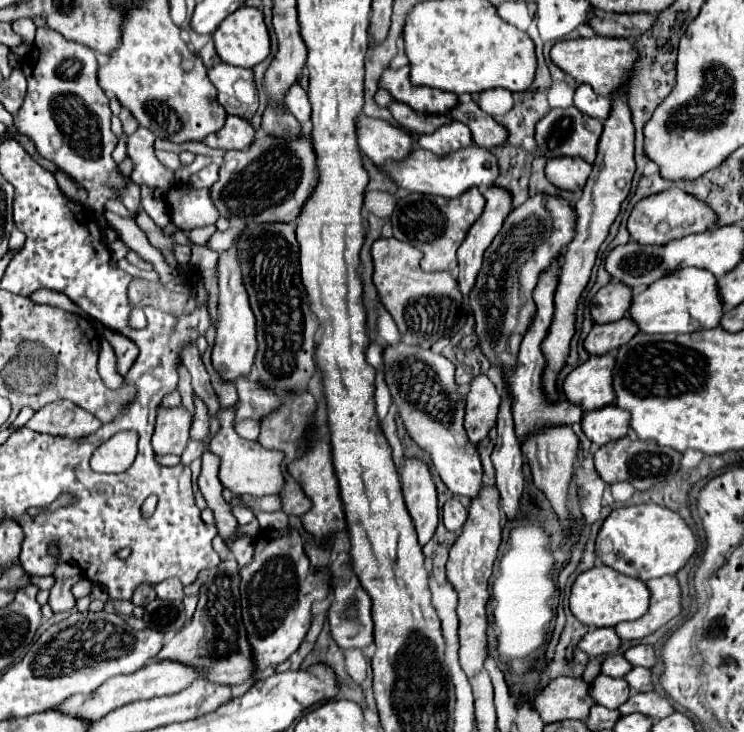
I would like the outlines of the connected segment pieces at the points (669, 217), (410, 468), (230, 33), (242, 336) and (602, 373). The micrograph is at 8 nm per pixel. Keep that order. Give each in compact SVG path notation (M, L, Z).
M671 188L659 194L653 194L649 198L643 198L639 204L635 204L627 230L631 234L631 240L639 244L667 244L671 240L695 234L695 232L705 232L717 226L717 216L703 204L703 200L695 200L695 196L683 192L681 188Z
M407 458L401 474L401 484L405 506L409 510L409 516L413 518L419 544L425 546L433 538L439 520L437 492L427 464L423 464L421 460Z
M241 6L233 14L229 14L219 24L219 28L213 32L213 42L215 42L217 56L223 62L227 62L231 66L249 68L249 70L271 54L271 38L269 38L265 20L263 20L263 12L259 8L251 8L251 6Z
M223 252L217 260L217 272L219 272L219 324L217 324L217 338L215 338L211 360L213 360L213 368L221 374L223 380L235 382L239 376L249 374L253 356L257 352L255 316L249 306L247 290L243 288L237 256Z
M591 356L587 362L579 364L563 384L569 402L583 406L583 410L597 410L605 406L603 402L613 402L615 392L611 384L615 368L615 356Z

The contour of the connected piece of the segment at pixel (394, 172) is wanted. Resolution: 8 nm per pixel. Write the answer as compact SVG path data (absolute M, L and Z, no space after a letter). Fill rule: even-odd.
M471 144L463 150L445 154L445 156L437 156L437 154L427 152L417 146L409 154L407 160L403 160L399 164L389 162L381 170L385 170L397 182L397 186L403 186L411 192L435 194L435 196L443 196L443 198L457 198L473 186L493 186L493 182L499 176L499 164L497 164L495 156L487 148L479 148L475 144Z

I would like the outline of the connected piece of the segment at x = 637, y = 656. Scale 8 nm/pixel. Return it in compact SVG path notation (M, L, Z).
M637 644L631 646L629 650L625 650L623 654L627 660L631 660L633 666L643 666L643 668L651 668L655 664L655 652L653 646L649 644Z

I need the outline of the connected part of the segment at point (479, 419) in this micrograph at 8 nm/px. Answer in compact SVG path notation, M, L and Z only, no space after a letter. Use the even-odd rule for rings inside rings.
M479 374L471 382L471 390L467 394L467 414L465 414L465 430L473 444L481 442L495 426L499 402L501 394L497 392L495 384L485 374Z

